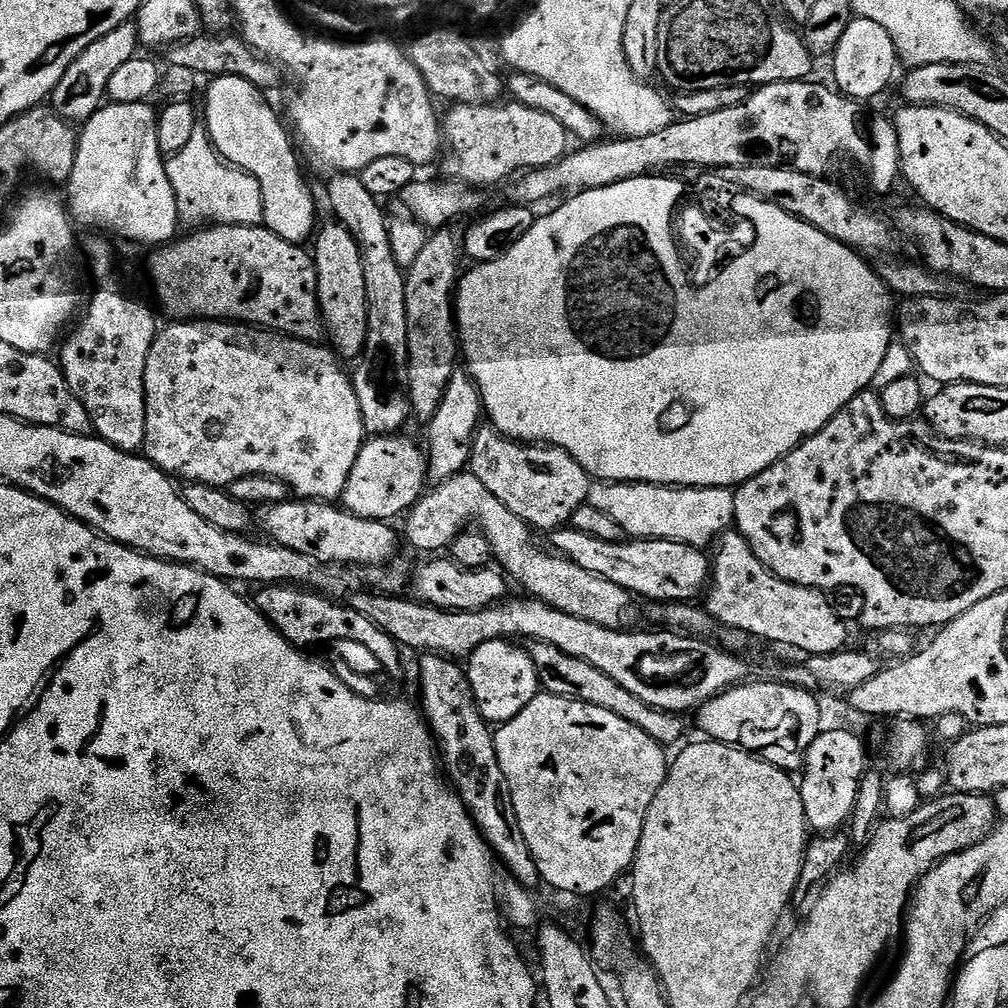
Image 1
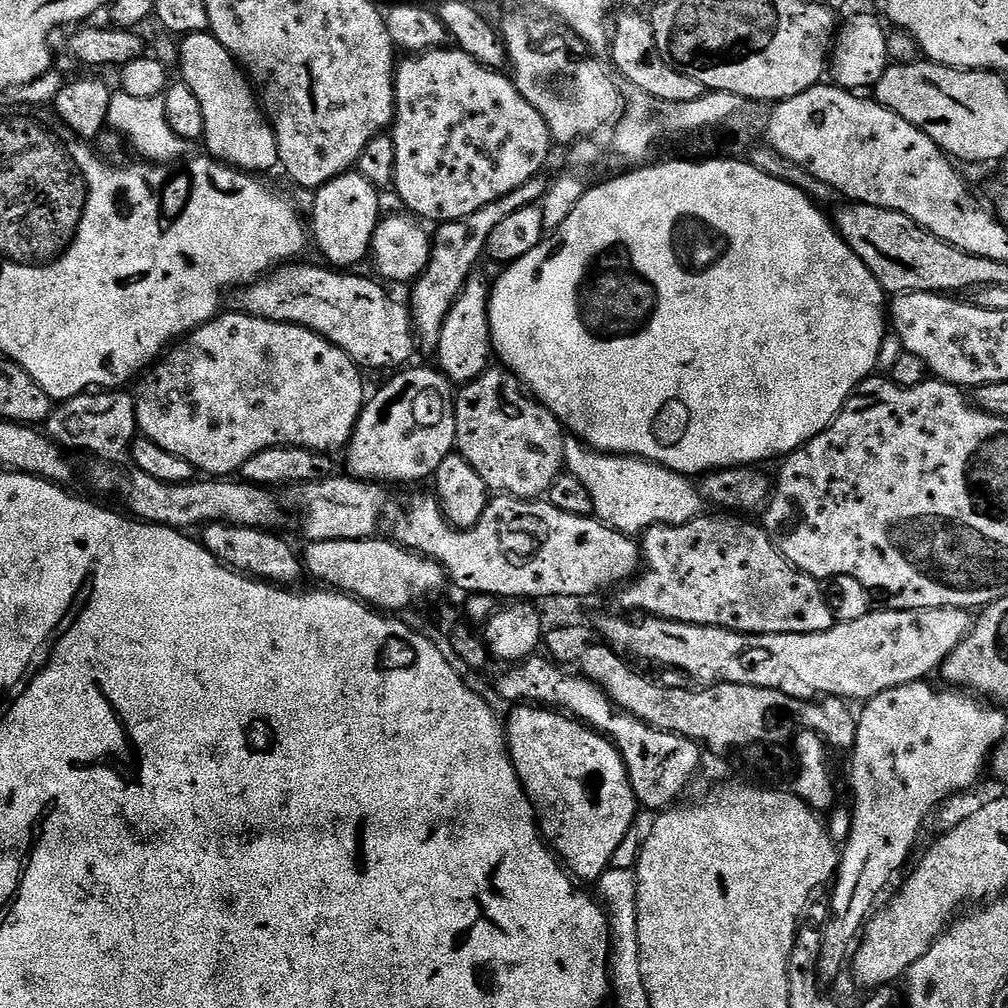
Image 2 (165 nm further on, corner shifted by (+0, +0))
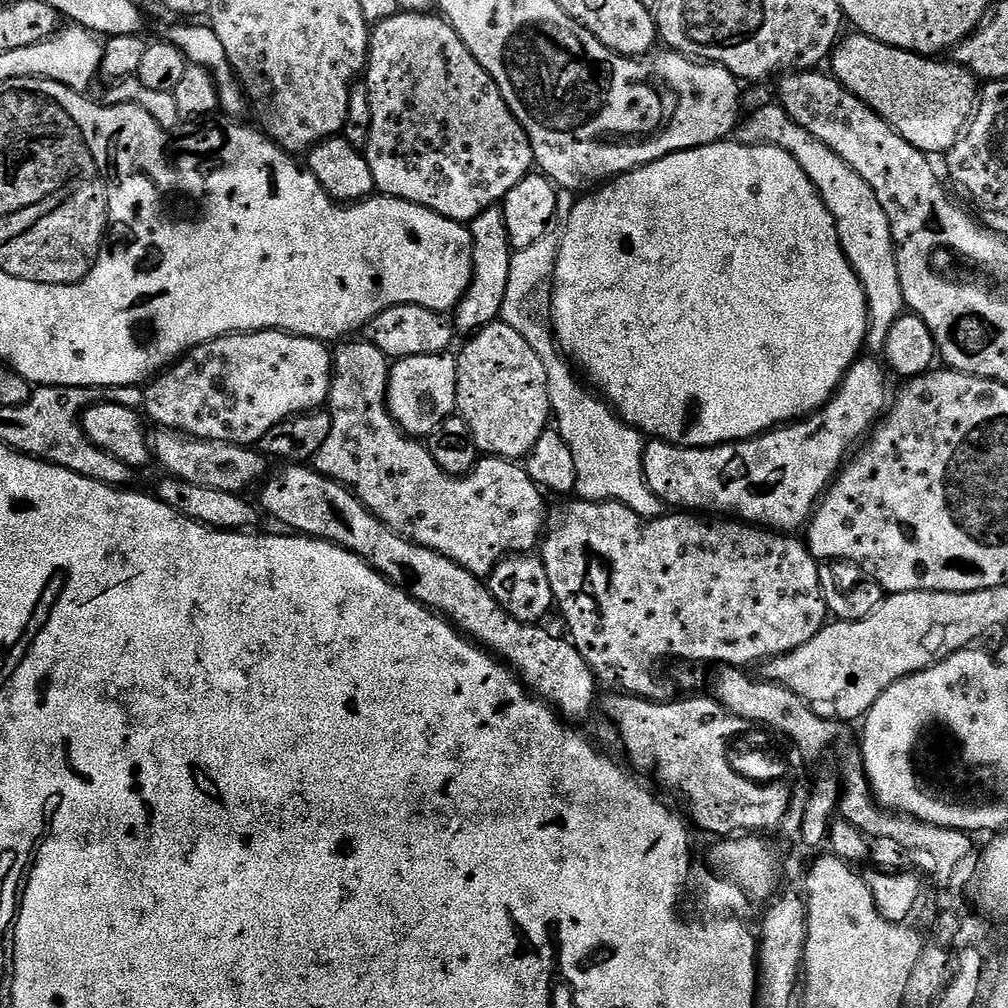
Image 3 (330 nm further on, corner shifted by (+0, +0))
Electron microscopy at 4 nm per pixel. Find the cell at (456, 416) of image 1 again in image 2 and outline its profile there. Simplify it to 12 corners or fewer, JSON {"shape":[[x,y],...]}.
{"shape":[[492,284],[462,286],[434,353],[454,386],[494,360]]}

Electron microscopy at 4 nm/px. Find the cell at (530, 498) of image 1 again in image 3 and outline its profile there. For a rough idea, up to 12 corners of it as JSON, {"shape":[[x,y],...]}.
{"shape":[[514,326],[467,337],[456,412],[477,453],[549,431],[546,366]]}

